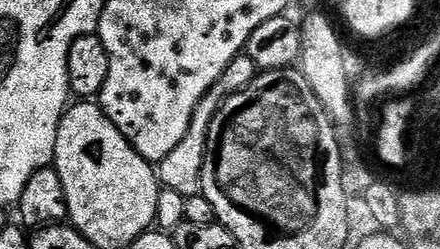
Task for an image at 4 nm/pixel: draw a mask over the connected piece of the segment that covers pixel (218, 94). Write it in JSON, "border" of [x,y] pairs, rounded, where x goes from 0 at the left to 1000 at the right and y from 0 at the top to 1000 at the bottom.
{"border":[[[559,217],[536,225],[532,249],[523,249],[523,265],[514,265],[505,313],[495,313],[495,329],[486,329],[486,345],[477,345],[464,402],[450,410],[450,426],[441,442],[441,474],[432,490],[432,522],[423,522],[414,570],[405,570],[405,586],[395,586],[395,602],[386,602],[386,618],[377,618],[377,635],[359,647],[359,719],[370,751],[395,763],[420,795],[457,783],[459,667],[468,651],[477,498],[486,490],[486,466],[509,402],[523,394],[541,361],[550,361],[582,301],[586,301],[582,253]]]}

